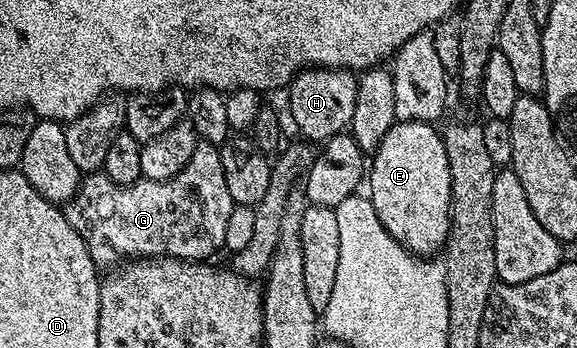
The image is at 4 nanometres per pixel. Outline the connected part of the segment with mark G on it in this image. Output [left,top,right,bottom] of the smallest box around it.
[62,141,233,269]

